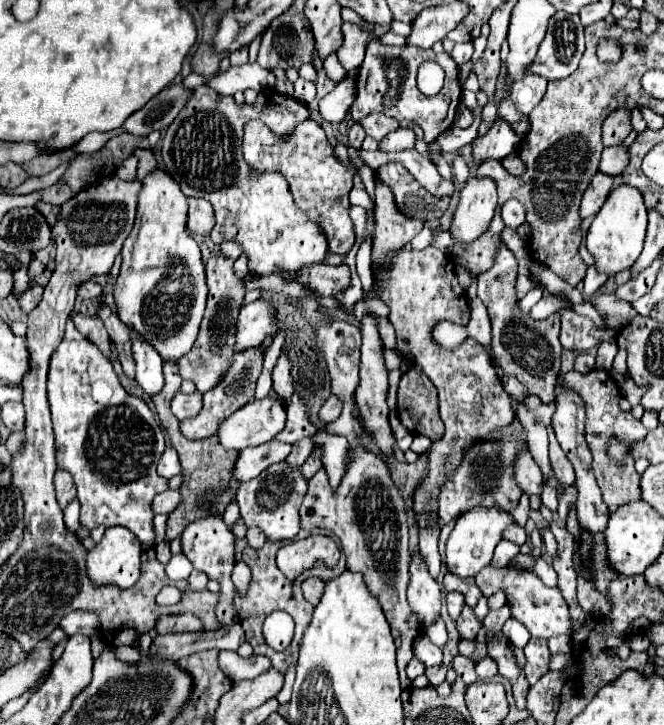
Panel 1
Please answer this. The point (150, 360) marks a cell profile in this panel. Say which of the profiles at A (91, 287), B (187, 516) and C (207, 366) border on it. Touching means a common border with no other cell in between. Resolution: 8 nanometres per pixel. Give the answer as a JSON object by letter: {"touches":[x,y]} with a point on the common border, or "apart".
{"A":"apart","B":{"touches":[163,380]},"C":"apart"}

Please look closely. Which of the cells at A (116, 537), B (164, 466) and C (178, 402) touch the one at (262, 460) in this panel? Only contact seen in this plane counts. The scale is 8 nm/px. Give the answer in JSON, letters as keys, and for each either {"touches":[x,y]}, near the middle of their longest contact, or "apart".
{"A":"apart","B":"apart","C":"apart"}

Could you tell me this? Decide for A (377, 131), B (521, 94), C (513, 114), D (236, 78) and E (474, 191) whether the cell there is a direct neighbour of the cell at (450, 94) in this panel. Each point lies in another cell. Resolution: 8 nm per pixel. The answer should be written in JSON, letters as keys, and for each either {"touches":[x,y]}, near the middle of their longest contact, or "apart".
{"A":{"touches":[382,113]},"B":"apart","C":"apart","D":"apart","E":"apart"}

